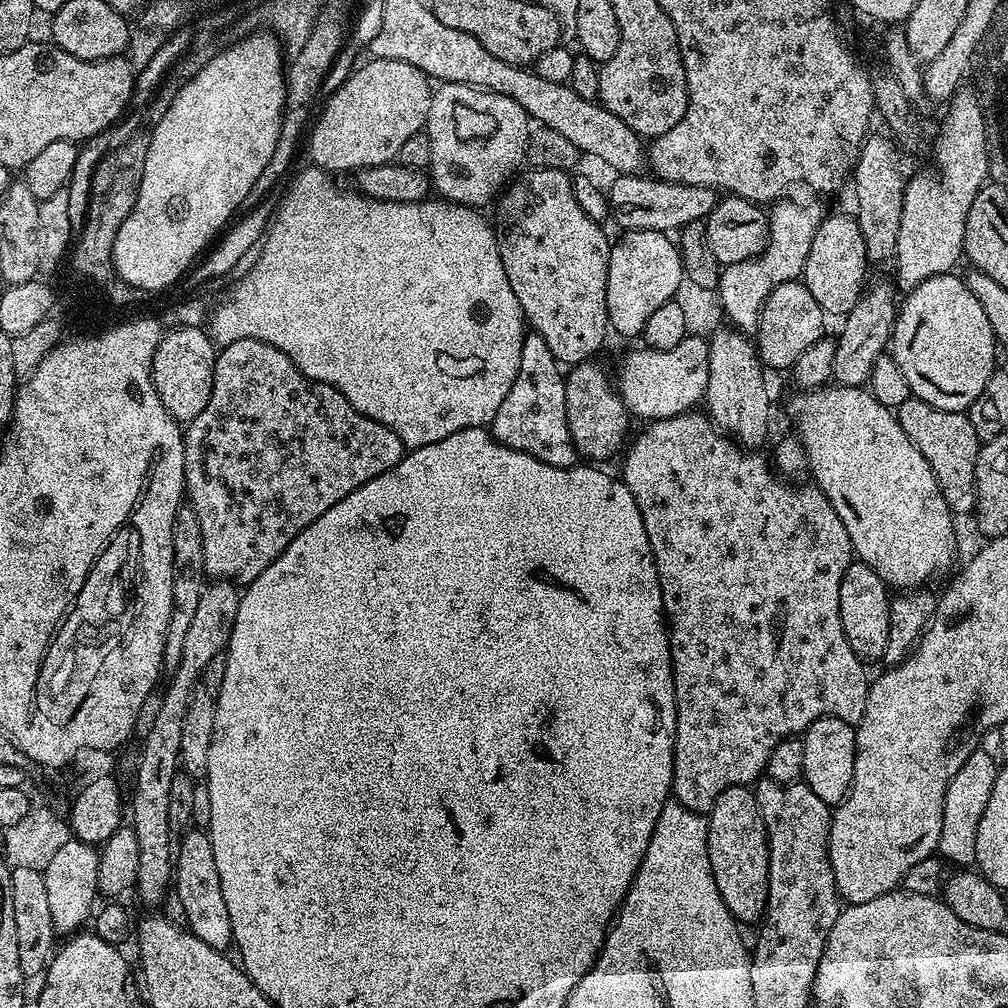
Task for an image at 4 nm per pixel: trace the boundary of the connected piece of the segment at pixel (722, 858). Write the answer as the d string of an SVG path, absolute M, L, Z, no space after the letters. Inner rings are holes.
M742 784L722 790L706 819L710 870L718 882L718 894L737 922L755 925L763 920L768 905L768 835L755 791Z

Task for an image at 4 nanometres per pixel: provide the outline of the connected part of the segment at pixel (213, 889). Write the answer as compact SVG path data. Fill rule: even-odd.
M188 830L179 837L178 847L174 852L174 889L186 910L188 931L202 938L206 946L231 949L233 942L230 914L226 911L226 901L222 898L222 882L218 882L218 866L214 866L214 846L207 831Z

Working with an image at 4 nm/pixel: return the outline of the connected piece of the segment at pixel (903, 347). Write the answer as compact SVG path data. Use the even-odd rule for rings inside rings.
M952 272L926 278L926 282L922 282L903 297L890 341L890 354L894 362L898 362L898 370L906 374L906 382L915 399L930 402L930 406L938 406L938 410L963 413L967 413L974 398L982 394L986 382L990 382L993 372L997 371L996 348L998 349L998 341L986 318L986 310L982 310L978 298L970 294L963 279Z

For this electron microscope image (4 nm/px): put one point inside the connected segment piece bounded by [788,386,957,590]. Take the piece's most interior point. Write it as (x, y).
(899, 525)

